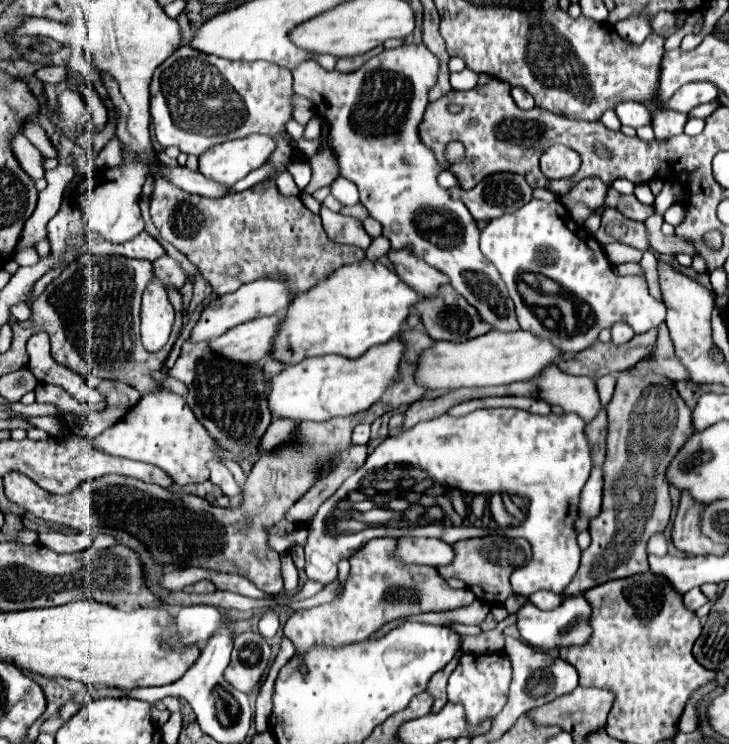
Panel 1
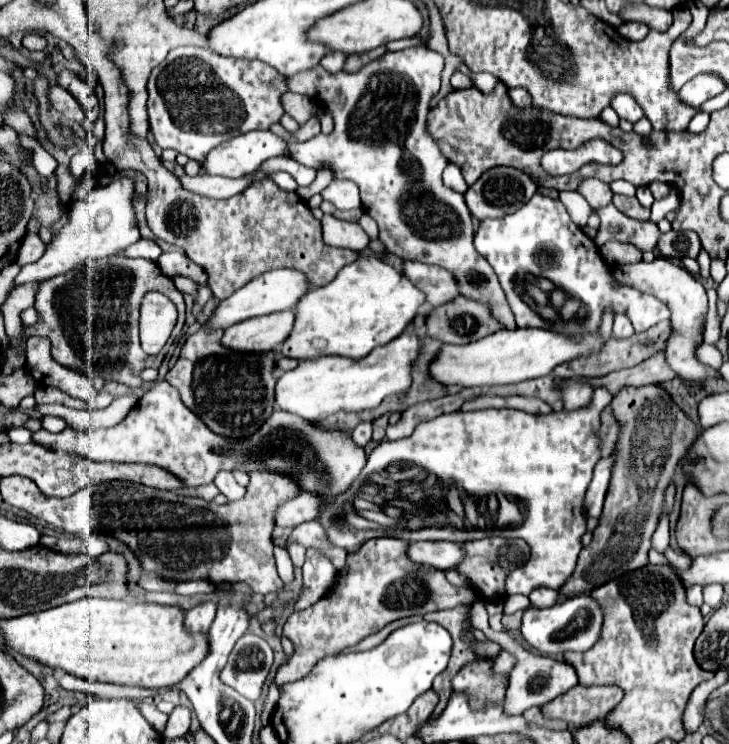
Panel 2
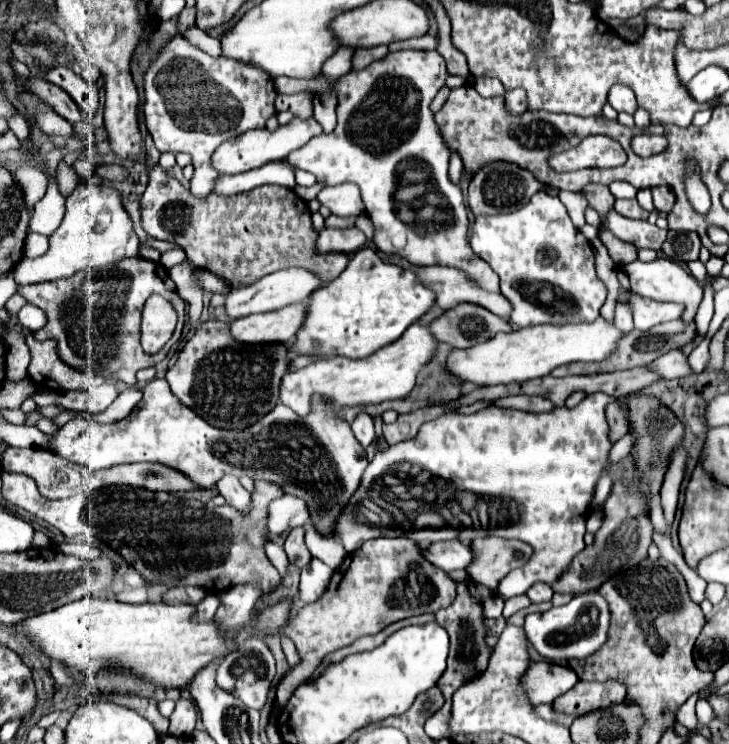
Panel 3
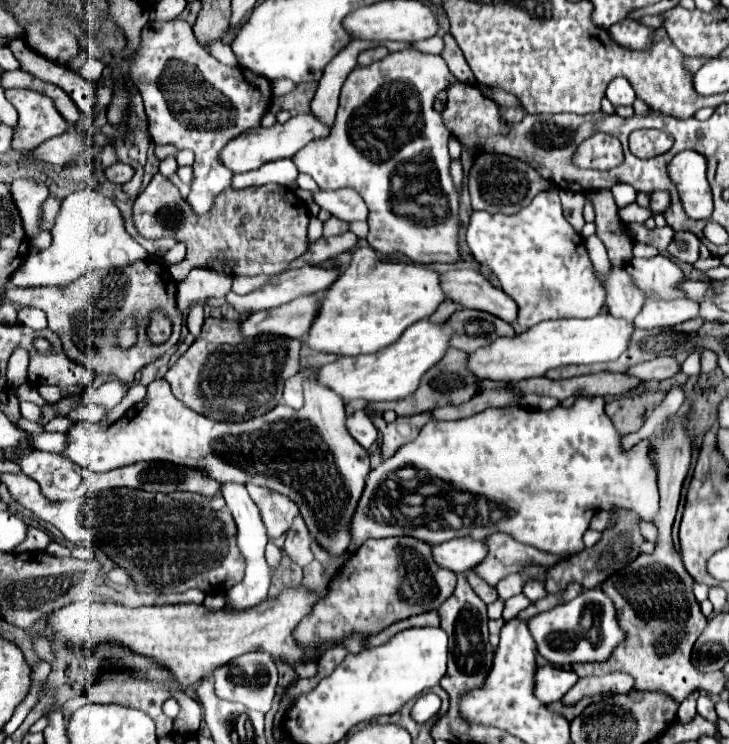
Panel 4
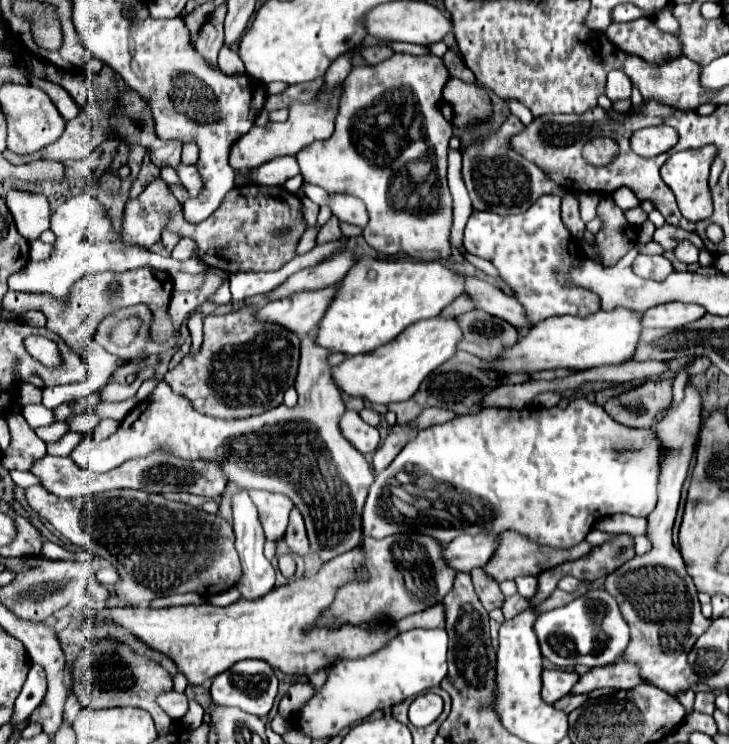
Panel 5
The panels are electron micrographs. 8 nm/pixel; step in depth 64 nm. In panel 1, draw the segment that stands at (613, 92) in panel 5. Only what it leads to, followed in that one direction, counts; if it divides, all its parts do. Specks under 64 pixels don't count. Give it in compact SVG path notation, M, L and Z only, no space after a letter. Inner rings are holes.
M620 102L616 106L616 114L624 126L632 126L632 128L640 128L652 122L650 110L638 102Z

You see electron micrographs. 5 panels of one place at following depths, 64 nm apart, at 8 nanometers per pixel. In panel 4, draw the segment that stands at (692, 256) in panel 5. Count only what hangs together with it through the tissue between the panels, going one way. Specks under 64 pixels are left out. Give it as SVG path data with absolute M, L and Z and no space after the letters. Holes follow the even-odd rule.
M676 232L674 240L670 242L668 254L678 258L678 262L694 264L698 260L698 238L692 232Z

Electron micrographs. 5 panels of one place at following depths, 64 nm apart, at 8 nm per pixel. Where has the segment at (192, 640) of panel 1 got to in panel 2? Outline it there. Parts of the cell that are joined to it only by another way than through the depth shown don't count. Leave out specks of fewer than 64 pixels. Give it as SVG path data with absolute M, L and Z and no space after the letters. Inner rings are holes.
M206 602L206 604L200 604L192 610L186 612L184 616L184 628L188 632L202 632L206 634L210 630L210 624L214 622L214 616L216 616L216 604L212 602Z

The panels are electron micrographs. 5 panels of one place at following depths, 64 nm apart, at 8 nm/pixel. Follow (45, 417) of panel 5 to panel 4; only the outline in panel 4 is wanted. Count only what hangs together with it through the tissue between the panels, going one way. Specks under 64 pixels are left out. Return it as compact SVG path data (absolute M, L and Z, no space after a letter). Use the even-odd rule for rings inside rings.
M22 402L20 410L22 410L22 416L28 418L30 422L36 422L40 418L40 408L36 404L32 404L32 402Z

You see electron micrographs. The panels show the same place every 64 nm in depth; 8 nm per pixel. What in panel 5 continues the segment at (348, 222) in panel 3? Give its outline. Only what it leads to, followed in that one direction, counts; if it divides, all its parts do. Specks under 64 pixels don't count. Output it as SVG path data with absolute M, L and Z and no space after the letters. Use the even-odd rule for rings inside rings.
M332 216L318 232L318 244L324 244L324 242L330 242L330 240L338 240L342 236L340 232L340 220L336 216Z

